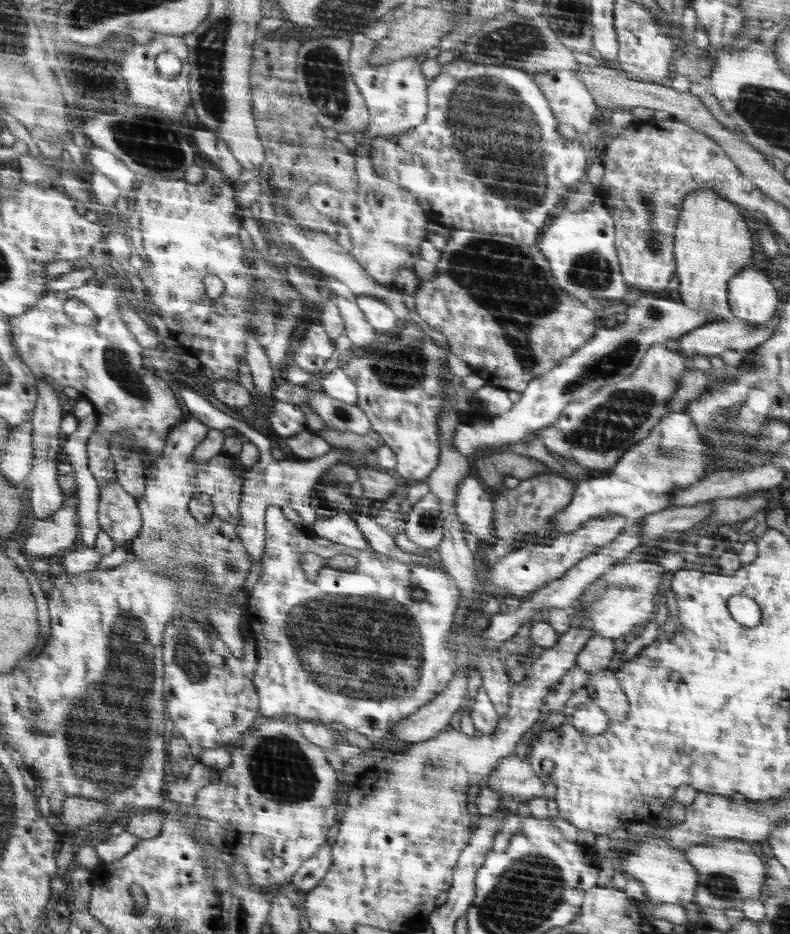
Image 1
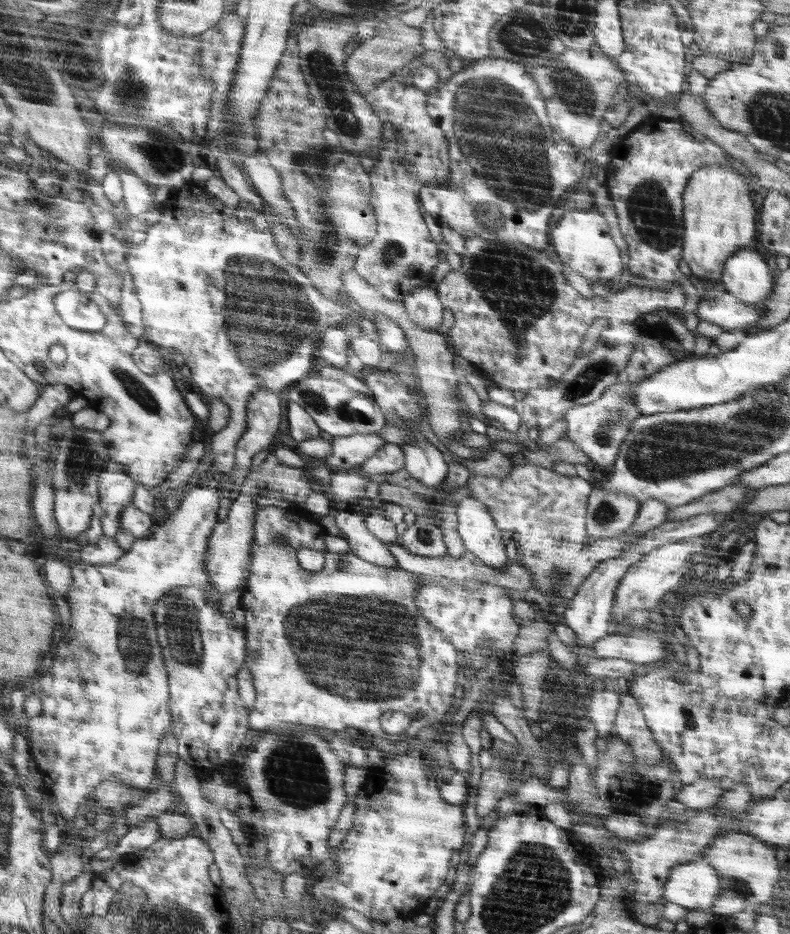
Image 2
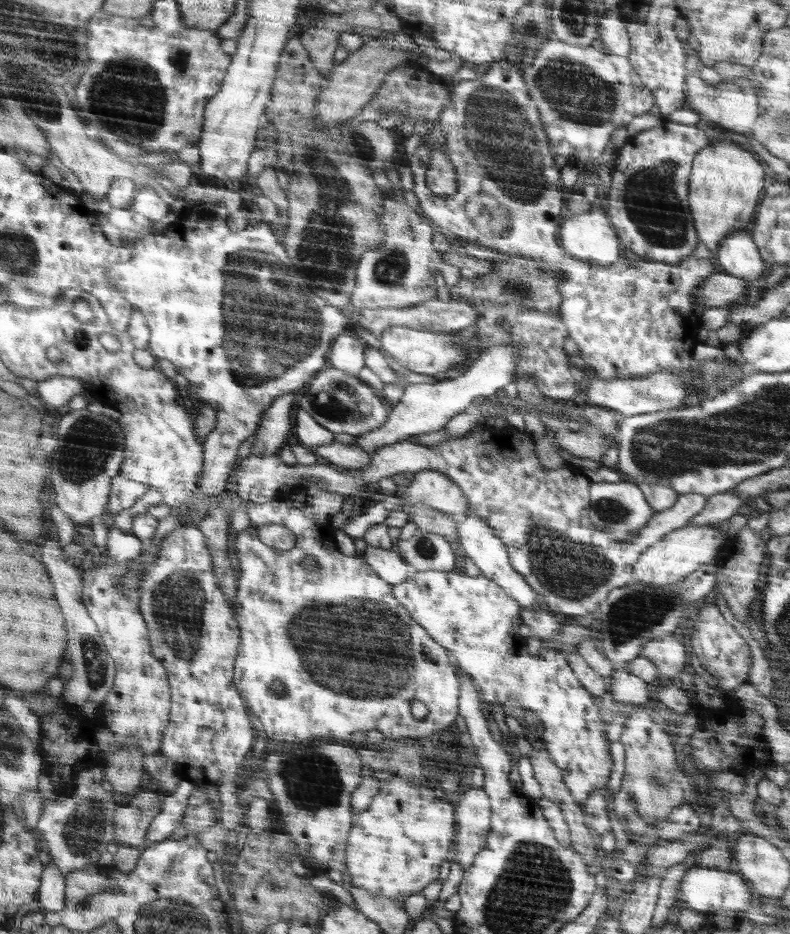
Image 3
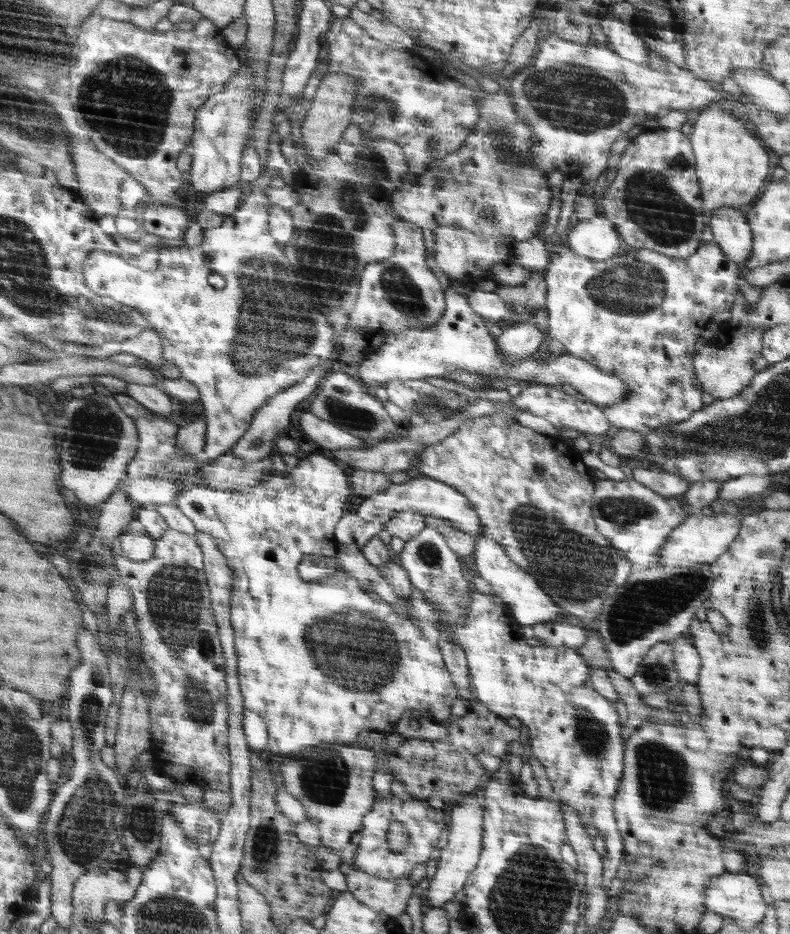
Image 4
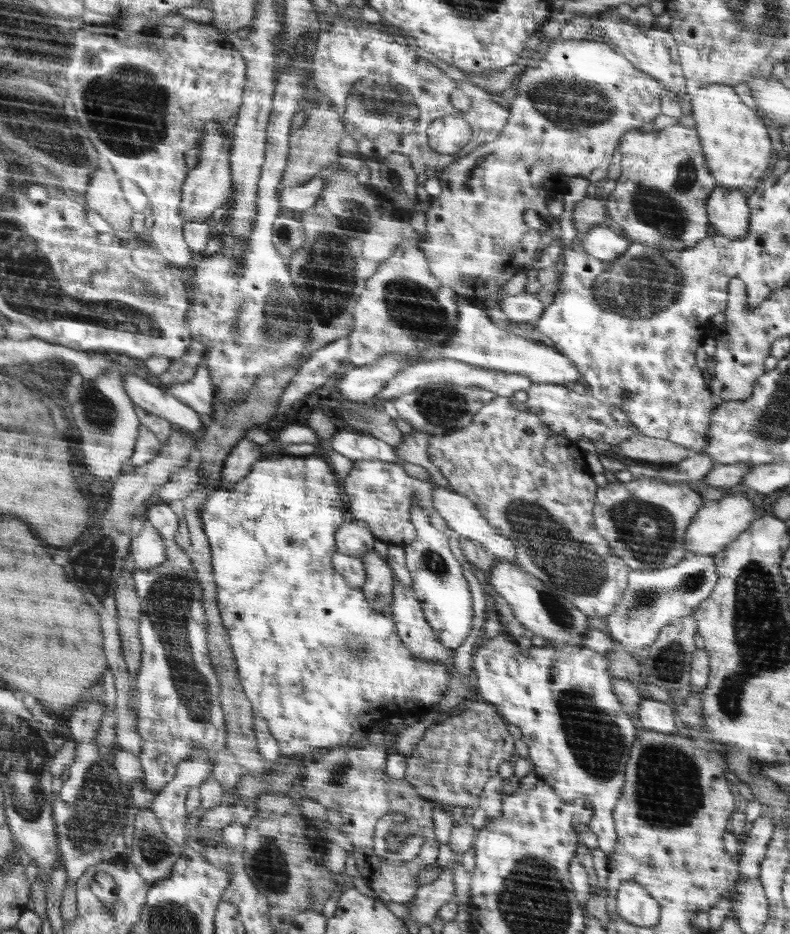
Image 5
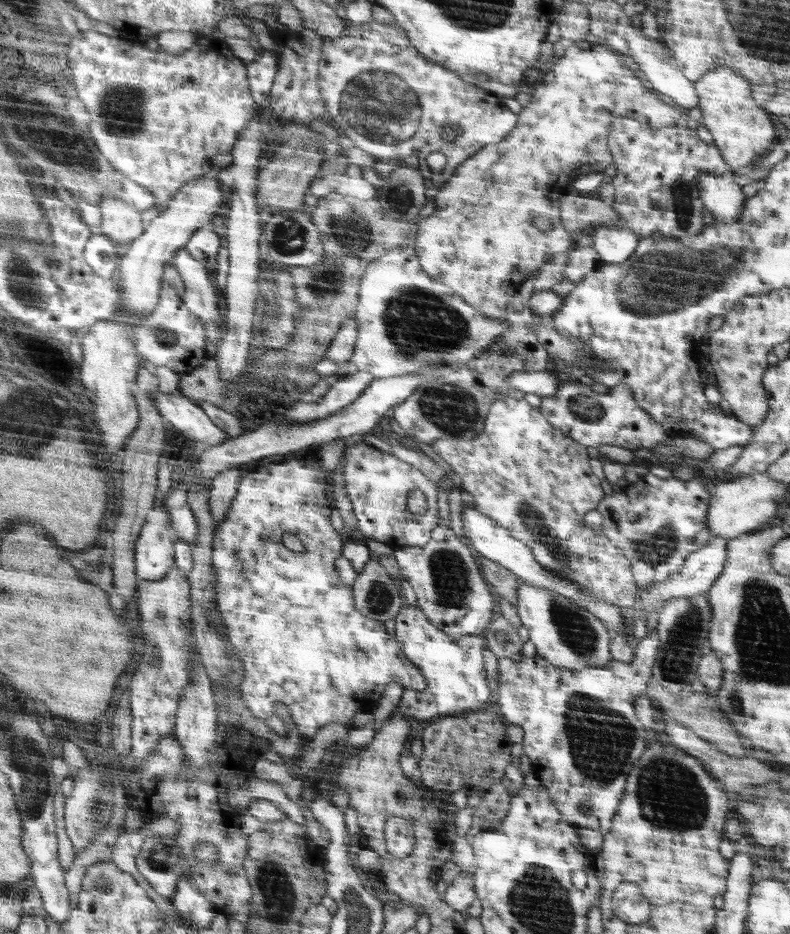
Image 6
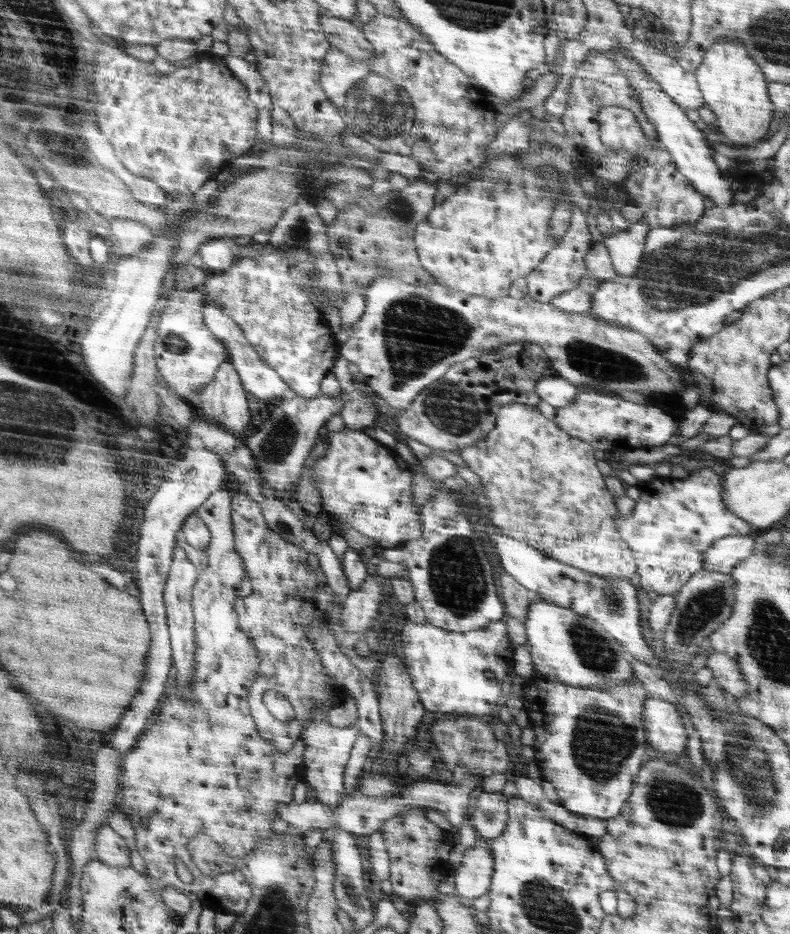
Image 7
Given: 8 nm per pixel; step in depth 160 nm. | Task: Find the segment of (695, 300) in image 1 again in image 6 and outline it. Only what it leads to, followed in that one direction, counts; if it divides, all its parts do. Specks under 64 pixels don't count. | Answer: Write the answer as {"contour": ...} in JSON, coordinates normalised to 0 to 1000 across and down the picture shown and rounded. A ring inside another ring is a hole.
{"contour":[[[910,72],[880,88],[884,116],[889,120],[890,135],[901,143],[903,154],[915,166],[924,184],[941,193],[939,180],[957,173],[977,154],[980,137],[970,117],[959,116],[951,102],[951,88],[925,73]]]}

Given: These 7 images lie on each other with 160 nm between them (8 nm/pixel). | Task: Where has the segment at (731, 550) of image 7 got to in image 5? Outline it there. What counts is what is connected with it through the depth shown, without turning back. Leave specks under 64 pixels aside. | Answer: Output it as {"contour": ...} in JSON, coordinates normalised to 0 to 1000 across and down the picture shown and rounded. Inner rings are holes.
{"contour":[[[871,593],[858,604],[842,609],[814,611],[800,609],[795,618],[795,627],[789,632],[789,639],[780,647],[777,653],[767,658],[767,670],[771,680],[777,685],[782,685],[784,693],[792,699],[806,703],[811,697],[818,693],[822,694],[829,687],[837,672],[877,657],[885,647],[899,638],[900,632],[906,624],[906,603],[901,593],[894,595]]]}

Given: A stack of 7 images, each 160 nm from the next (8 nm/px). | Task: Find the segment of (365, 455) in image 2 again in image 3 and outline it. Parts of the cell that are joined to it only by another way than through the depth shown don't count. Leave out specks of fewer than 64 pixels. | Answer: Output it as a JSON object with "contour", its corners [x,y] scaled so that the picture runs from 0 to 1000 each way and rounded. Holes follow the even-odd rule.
{"contour":[[[639,368],[638,370],[622,370],[622,373],[614,374],[605,382],[597,388],[597,392],[580,405],[572,405],[572,407],[552,408],[548,411],[519,411],[516,410],[511,415],[511,422],[509,422],[509,428],[496,435],[490,445],[489,452],[482,458],[476,458],[470,463],[463,463],[451,471],[451,476],[465,485],[473,485],[478,481],[489,476],[499,476],[513,472],[516,467],[532,466],[557,461],[562,455],[570,451],[578,442],[587,440],[597,430],[605,426],[624,426],[627,422],[638,416],[648,408],[652,408],[653,403],[653,385],[654,373],[647,368]]]}

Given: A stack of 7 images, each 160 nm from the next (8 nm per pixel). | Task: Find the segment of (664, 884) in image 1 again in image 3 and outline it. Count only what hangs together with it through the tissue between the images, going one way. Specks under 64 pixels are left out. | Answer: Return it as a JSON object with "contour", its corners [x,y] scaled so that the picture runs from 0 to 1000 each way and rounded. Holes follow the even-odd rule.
{"contour":[[[873,929],[867,936],[865,943],[859,948],[862,961],[868,971],[889,978],[906,978],[924,975],[942,980],[949,972],[952,961],[952,949],[942,938],[927,936],[924,933],[906,931],[906,929]]]}

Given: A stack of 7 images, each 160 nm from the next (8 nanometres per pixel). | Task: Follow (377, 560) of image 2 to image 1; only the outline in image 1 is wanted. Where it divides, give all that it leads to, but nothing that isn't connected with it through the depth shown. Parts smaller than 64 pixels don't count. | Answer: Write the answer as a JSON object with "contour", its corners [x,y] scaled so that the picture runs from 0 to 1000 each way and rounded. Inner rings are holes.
{"contour":[[[429,547],[425,552],[403,555],[394,561],[394,572],[447,588],[467,588],[465,577],[453,566],[447,551],[443,547]]]}

